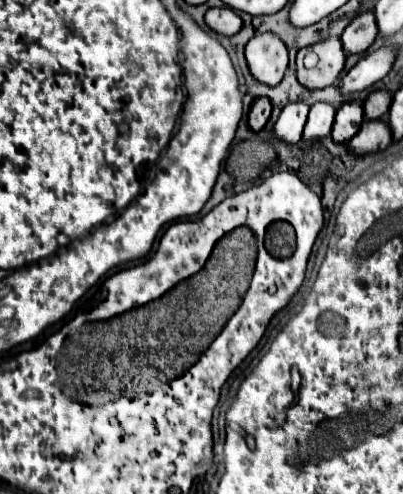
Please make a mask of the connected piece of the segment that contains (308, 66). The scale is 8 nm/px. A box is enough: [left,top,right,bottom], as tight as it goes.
[296,37,346,91]

